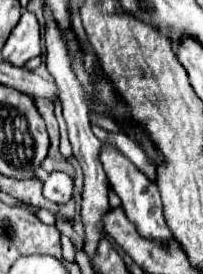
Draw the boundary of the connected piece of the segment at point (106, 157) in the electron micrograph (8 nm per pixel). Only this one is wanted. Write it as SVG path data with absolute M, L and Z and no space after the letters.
M113 144L101 146L99 160L103 164L103 170L105 170L109 182L111 182L111 188L123 202L127 218L137 226L139 234L143 234L145 238L151 238L151 240L171 240L173 234L169 234L169 228L163 218L163 206L161 206L157 184L151 182L139 168L135 168L135 164L131 160L127 160Z

